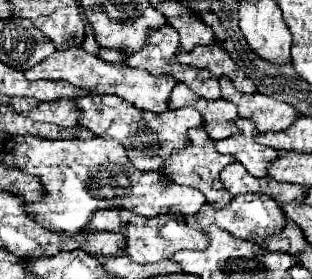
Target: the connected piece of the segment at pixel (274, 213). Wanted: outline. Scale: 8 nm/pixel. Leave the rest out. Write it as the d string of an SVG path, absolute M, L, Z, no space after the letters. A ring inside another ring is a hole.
M245 193L235 197L229 205L217 209L211 203L205 203L203 209L199 213L195 213L195 217L185 217L185 221L199 231L207 231L211 225L217 225L219 229L227 229L229 233L233 233L233 237L237 239L249 239L251 235L275 235L283 231L283 225L287 223L287 215L281 209L281 203L277 203L273 197L267 197L263 193Z

